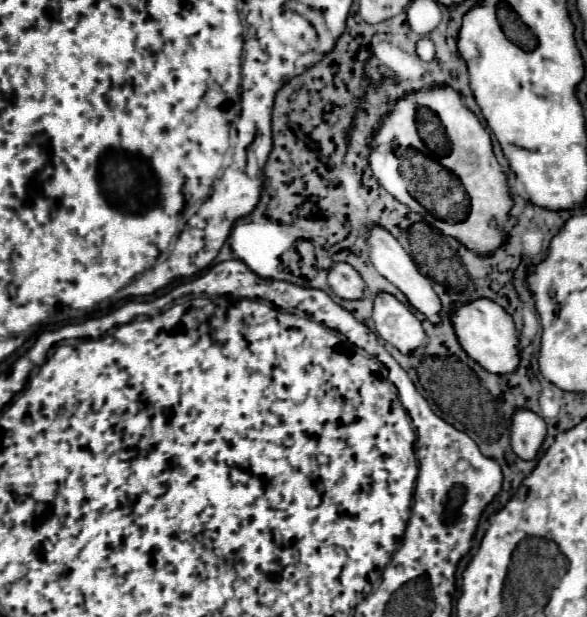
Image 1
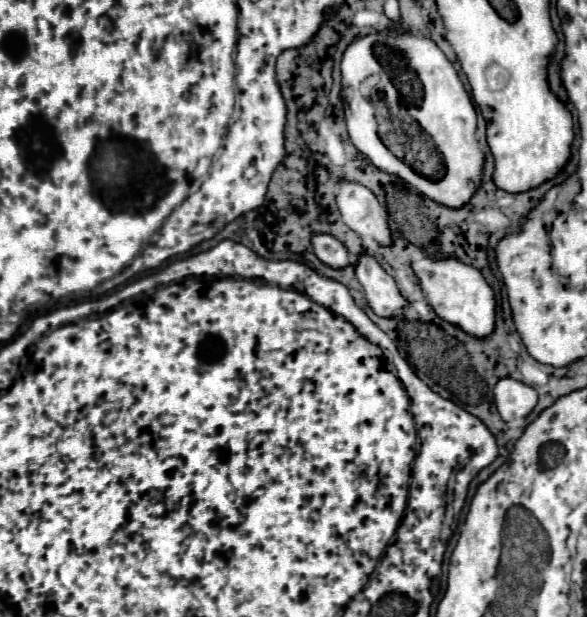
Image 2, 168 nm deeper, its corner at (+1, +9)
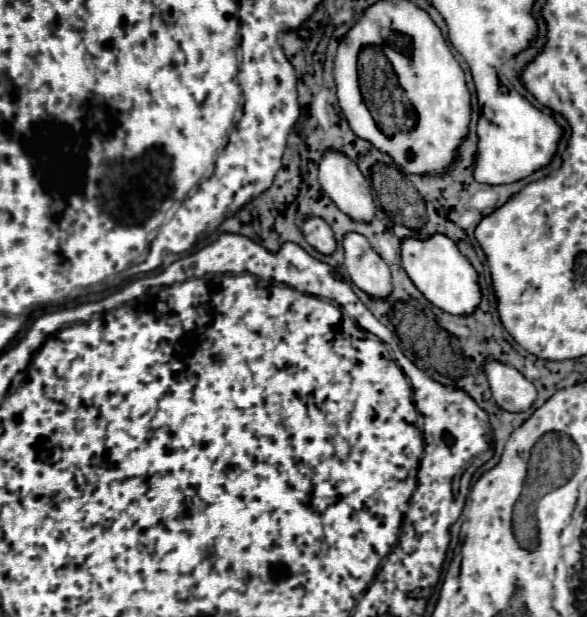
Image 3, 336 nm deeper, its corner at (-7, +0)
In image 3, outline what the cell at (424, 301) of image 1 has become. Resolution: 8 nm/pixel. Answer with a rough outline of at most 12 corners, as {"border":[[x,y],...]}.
{"border":[[324,153],[318,181],[346,217],[374,221],[370,181],[356,163]]}

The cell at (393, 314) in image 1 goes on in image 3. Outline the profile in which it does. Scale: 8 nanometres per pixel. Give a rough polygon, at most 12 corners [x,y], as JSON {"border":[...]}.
{"border":[[366,237],[342,241],[352,283],[374,299],[394,291],[390,267]]}

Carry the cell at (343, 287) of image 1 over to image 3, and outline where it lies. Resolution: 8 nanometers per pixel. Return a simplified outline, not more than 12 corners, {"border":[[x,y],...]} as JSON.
{"border":[[318,217],[302,223],[304,239],[320,253],[336,251],[330,225]]}

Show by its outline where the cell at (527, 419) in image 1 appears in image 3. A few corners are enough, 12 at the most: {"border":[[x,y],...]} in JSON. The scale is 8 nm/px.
{"border":[[486,361],[494,401],[522,413],[536,387],[514,367]]}

